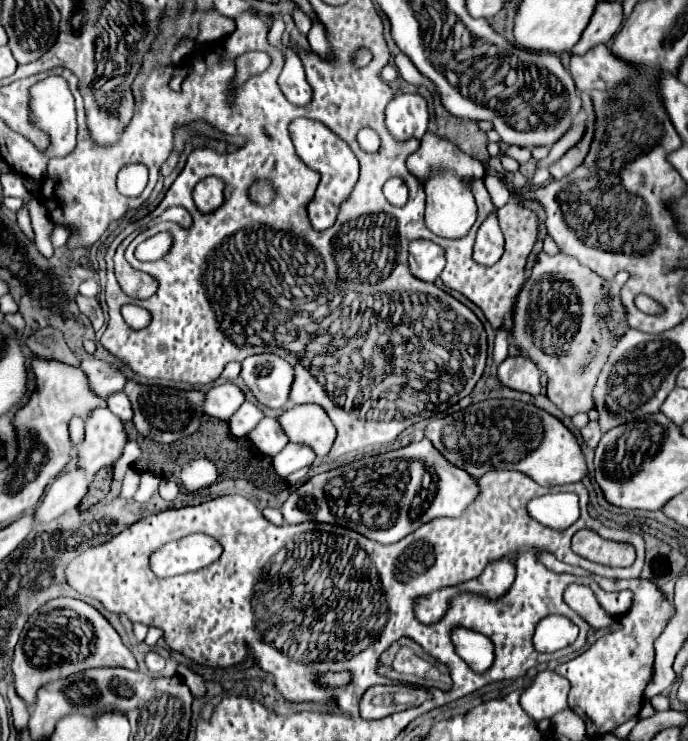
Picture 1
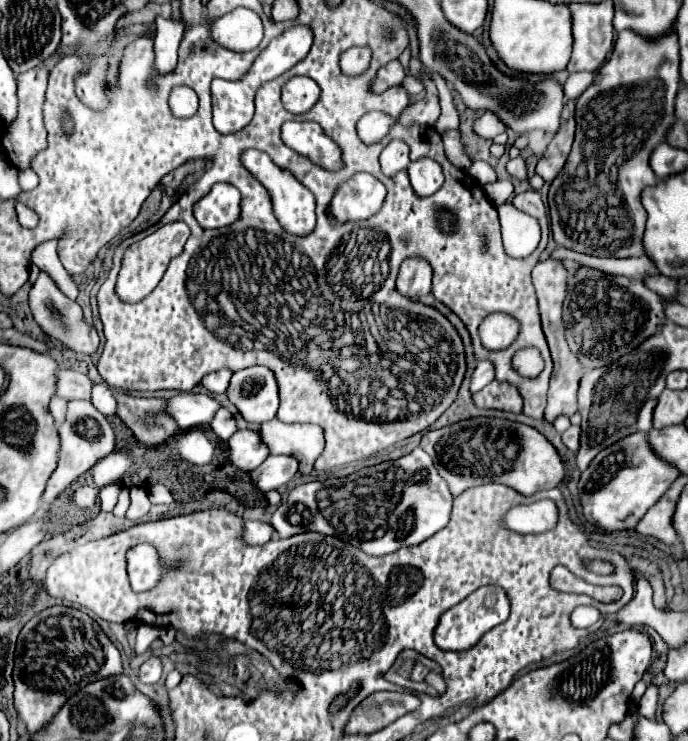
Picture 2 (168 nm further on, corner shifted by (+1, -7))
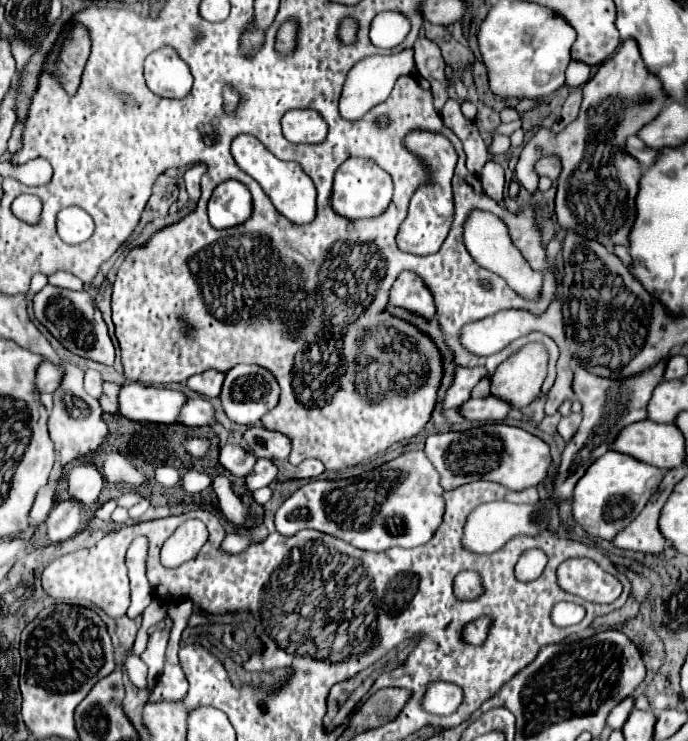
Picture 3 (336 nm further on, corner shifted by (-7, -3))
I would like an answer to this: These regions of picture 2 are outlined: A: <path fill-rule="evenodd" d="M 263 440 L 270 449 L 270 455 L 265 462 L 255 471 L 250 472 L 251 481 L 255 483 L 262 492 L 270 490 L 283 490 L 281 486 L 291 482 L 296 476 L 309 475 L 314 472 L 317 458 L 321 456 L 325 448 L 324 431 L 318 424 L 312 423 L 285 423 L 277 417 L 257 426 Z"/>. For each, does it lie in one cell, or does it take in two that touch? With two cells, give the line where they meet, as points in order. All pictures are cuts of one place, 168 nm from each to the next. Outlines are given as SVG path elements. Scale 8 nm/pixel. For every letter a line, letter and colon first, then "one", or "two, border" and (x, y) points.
A: two, border (270, 455), (292, 455), (297, 461), (297, 472), (299, 475)

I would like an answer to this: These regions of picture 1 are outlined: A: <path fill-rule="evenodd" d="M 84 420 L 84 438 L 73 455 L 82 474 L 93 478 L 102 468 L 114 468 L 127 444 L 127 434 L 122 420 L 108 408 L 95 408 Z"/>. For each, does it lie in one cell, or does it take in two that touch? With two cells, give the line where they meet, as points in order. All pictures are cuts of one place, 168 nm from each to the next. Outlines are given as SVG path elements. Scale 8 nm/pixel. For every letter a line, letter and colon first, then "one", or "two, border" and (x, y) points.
A: one

